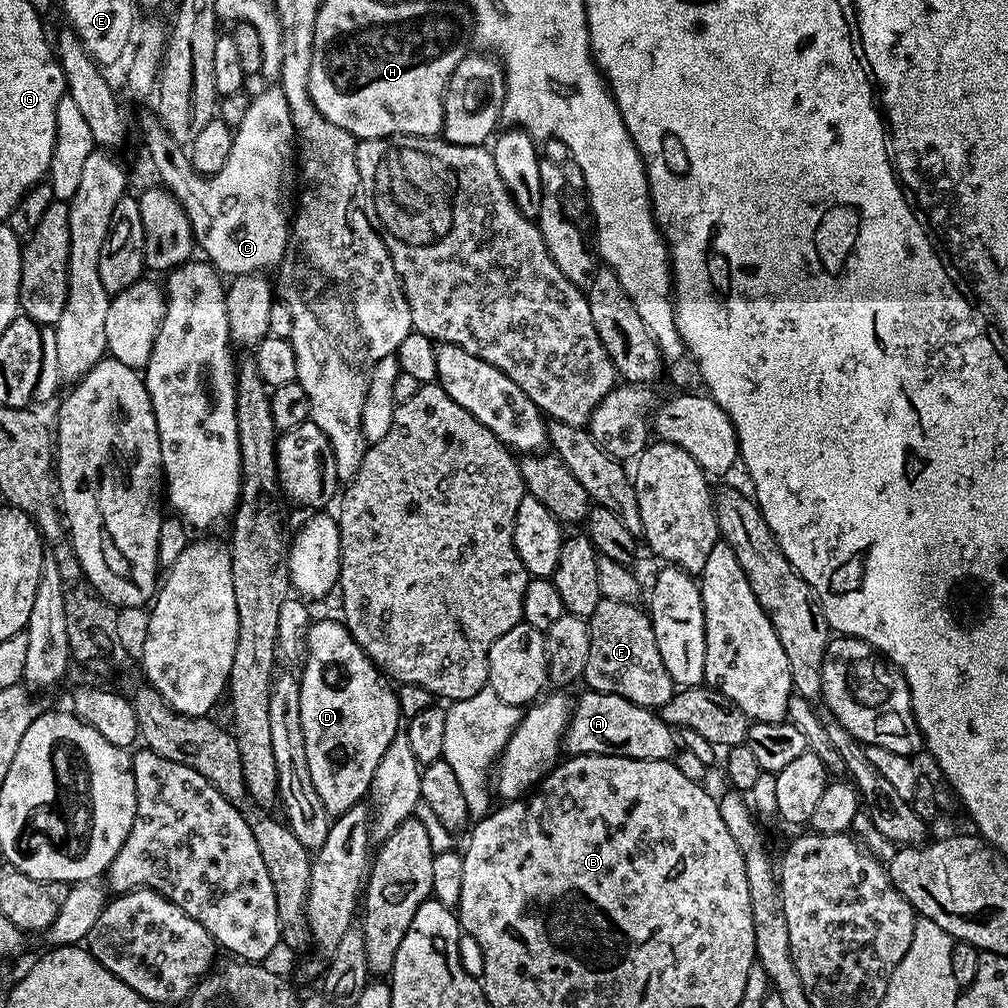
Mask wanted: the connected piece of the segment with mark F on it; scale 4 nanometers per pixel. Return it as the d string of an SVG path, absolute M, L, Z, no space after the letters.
M602 598L587 621L590 654L582 680L591 691L618 694L653 710L670 702L674 685L666 666L662 666L662 654L658 654L658 642L654 642L652 619L647 614L635 604Z

